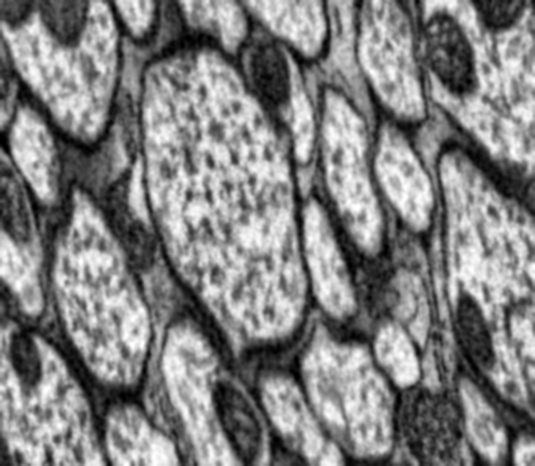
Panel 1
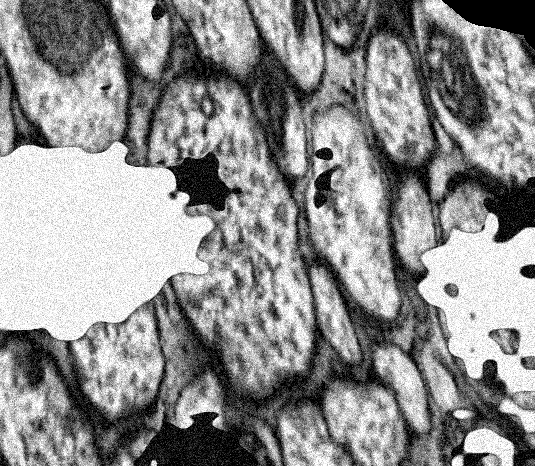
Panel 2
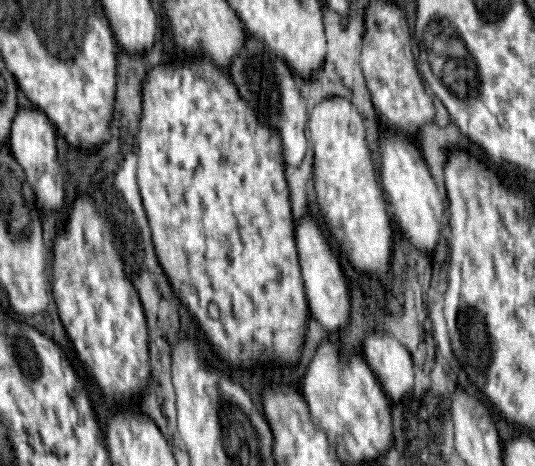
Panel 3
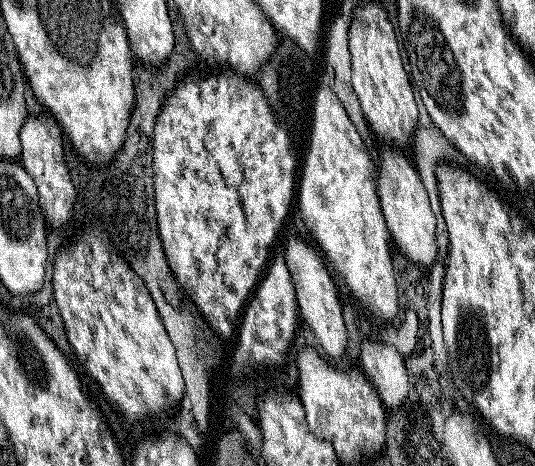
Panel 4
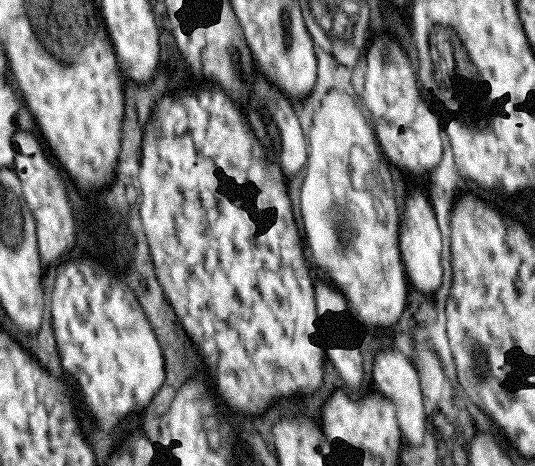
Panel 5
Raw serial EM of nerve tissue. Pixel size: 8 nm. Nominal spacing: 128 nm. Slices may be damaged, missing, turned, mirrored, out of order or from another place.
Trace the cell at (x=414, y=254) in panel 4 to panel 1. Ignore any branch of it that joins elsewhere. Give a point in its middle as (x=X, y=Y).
(x=399, y=171)

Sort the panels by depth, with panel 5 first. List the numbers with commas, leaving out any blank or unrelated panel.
5, 2, 4, 3, 1

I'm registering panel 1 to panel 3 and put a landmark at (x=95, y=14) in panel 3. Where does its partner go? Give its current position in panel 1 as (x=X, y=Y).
(x=98, y=7)

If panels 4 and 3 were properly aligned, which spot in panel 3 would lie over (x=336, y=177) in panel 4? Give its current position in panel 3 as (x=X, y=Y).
(x=347, y=177)

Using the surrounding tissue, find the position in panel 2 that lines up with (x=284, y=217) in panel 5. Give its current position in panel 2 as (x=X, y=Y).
(x=283, y=220)

